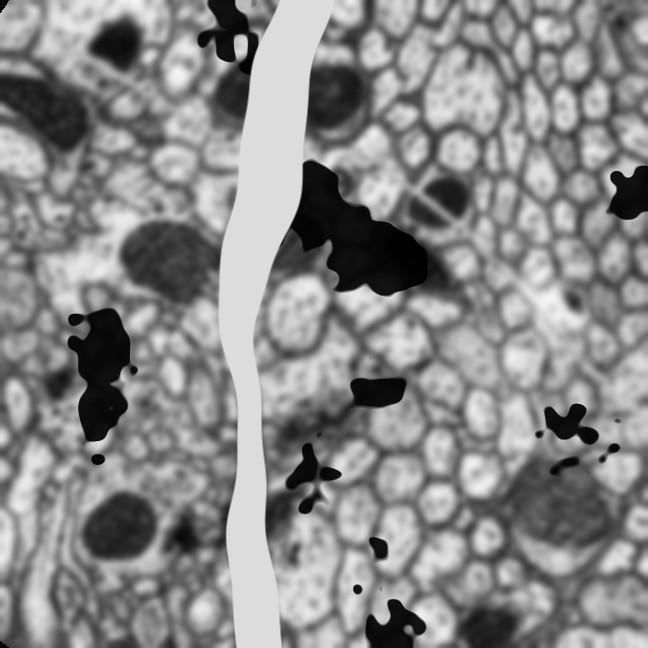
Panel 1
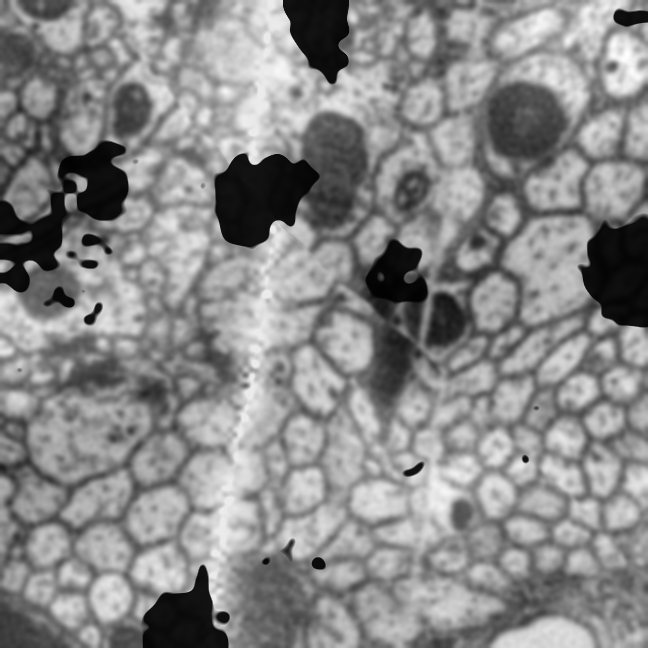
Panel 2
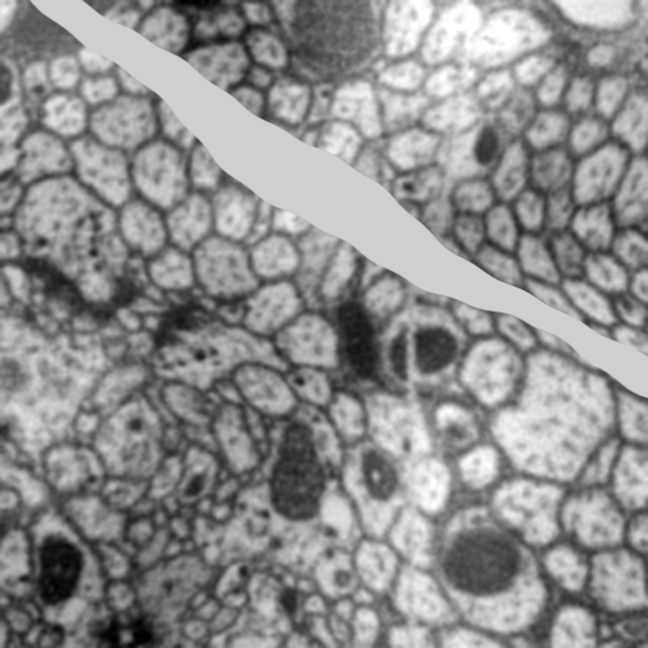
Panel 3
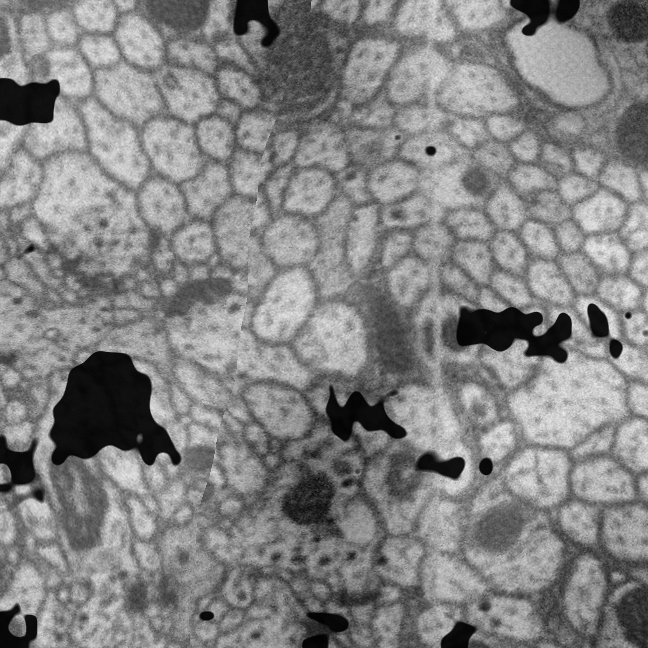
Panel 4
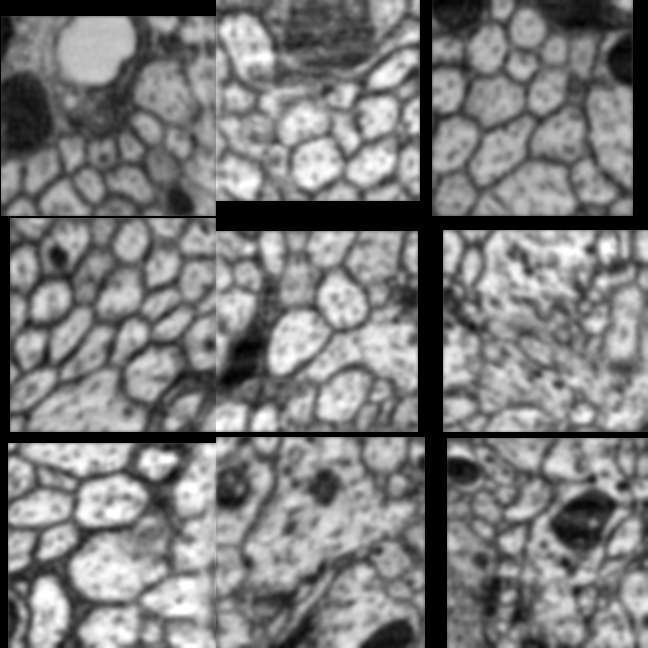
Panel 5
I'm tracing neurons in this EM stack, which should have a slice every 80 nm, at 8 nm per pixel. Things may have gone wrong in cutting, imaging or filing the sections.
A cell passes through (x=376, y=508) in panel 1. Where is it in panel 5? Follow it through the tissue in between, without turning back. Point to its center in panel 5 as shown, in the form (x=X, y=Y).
(x=456, y=196)

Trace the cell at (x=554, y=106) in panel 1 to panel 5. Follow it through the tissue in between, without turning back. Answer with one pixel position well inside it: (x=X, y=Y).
(x=48, y=302)

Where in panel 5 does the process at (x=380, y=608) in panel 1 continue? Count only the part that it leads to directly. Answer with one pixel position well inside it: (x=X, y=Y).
(x=495, y=101)

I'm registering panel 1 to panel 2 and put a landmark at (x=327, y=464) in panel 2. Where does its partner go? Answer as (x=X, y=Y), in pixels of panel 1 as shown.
(x=471, y=372)

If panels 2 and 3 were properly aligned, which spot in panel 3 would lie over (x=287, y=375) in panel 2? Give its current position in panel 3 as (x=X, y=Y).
(x=242, y=302)

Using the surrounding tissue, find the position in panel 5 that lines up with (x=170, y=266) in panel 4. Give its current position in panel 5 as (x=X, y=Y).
(x=472, y=272)

